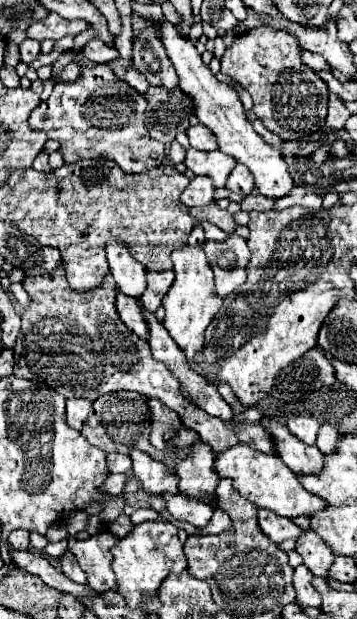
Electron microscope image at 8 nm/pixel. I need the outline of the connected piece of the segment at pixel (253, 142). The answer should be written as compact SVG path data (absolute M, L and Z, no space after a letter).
M153 21L153 25L159 31L159 37L161 37L161 43L165 45L167 57L171 59L173 67L177 69L179 89L193 99L193 111L195 111L199 123L205 125L207 129L211 129L213 135L217 137L219 151L235 157L237 163L243 163L253 173L255 185L261 195L265 195L269 199L281 199L281 197L289 195L293 189L293 179L287 171L287 163L281 159L281 153L275 147L265 143L255 133L253 125L247 121L243 103L241 103L239 95L235 93L235 89L231 89L227 83L217 81L217 77L211 73L209 65L205 65L201 61L201 55L197 53L195 45L191 41L187 41L175 25L171 25L169 21L161 21L161 23Z

